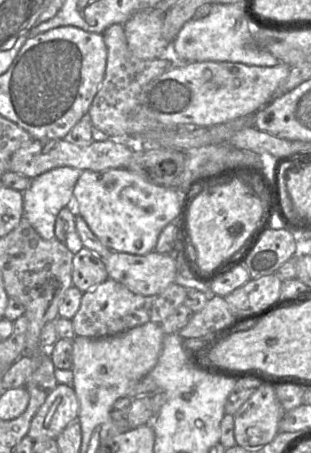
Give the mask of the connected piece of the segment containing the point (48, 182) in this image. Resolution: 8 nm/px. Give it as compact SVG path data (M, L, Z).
M64 166L32 179L23 192L23 217L45 240L55 237L55 221L61 209L73 205L73 191L81 170Z

